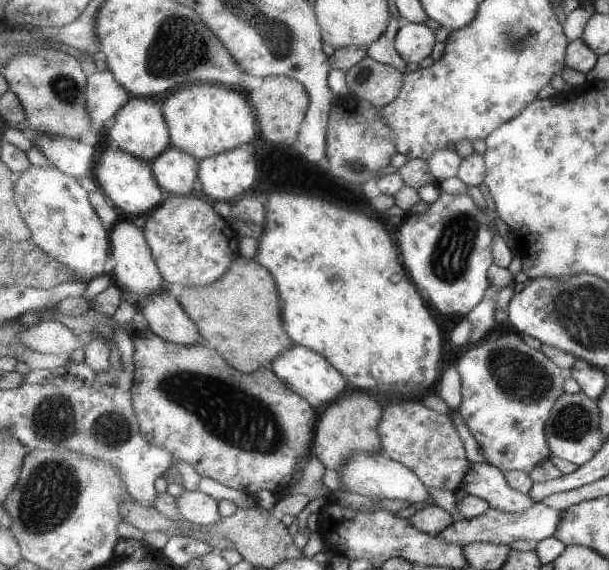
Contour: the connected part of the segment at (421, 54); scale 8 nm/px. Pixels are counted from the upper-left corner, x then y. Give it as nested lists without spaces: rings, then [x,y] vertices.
[[[405,22],[396,37],[396,49],[406,63],[419,64],[434,55],[435,31],[423,23]]]

